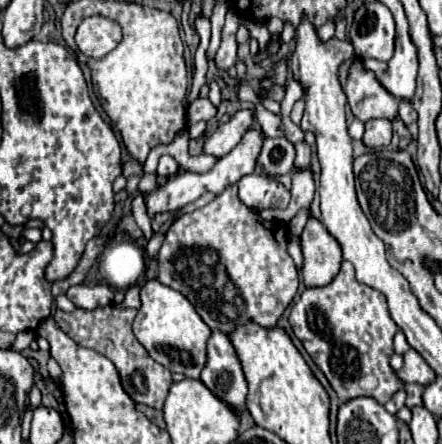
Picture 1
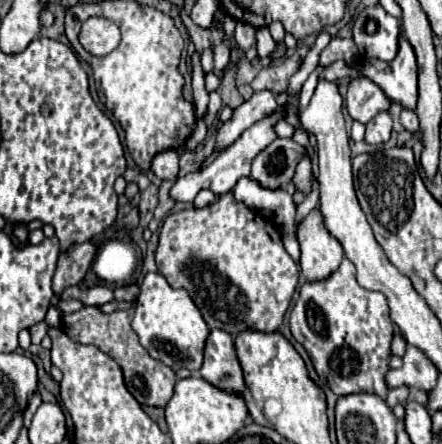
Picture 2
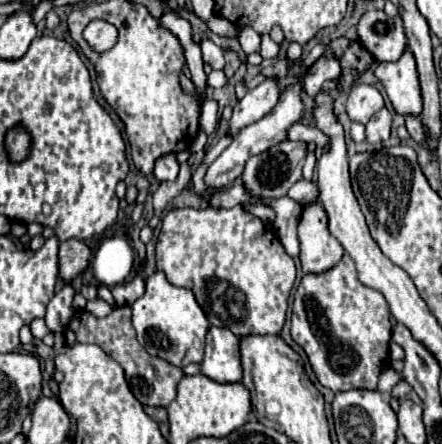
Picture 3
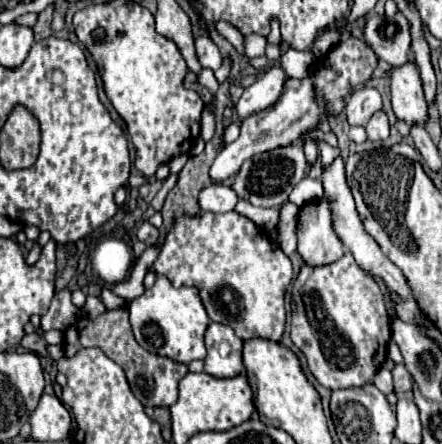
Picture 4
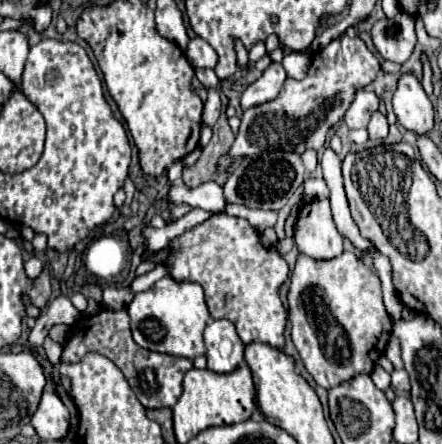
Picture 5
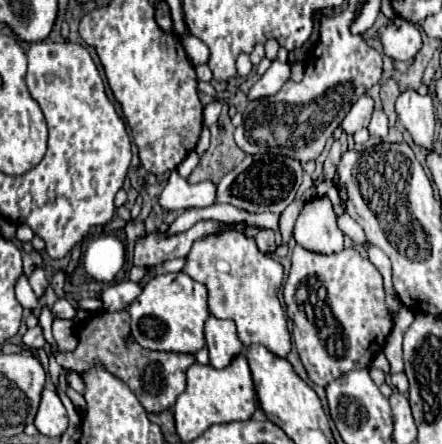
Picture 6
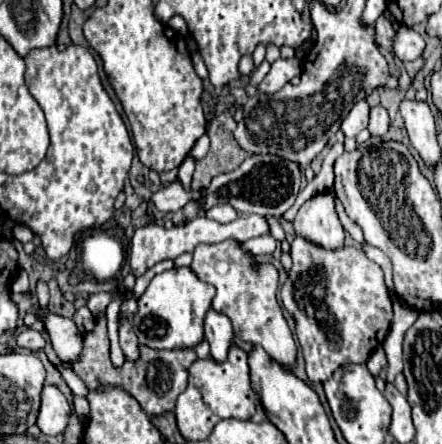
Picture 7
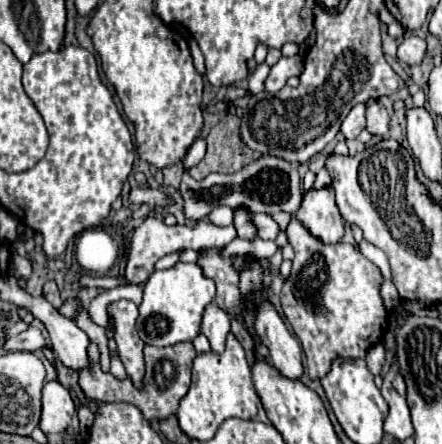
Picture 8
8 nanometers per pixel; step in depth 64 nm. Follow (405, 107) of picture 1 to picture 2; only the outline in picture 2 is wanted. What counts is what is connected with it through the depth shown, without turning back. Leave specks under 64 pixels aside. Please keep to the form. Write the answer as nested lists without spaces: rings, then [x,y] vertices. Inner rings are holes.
[[[402,110],[400,120],[402,120],[402,126],[404,126],[408,132],[416,134],[416,132],[420,130],[420,126],[418,126],[418,118],[416,118],[416,112],[412,112],[412,110]]]

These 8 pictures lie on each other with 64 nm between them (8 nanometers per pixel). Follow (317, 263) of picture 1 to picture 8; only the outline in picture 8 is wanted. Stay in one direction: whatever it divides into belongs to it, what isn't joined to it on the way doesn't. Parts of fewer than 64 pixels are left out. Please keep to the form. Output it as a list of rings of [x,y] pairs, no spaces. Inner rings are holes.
[[[330,186],[310,190],[304,194],[300,212],[294,214],[316,238],[334,244],[342,240],[344,218],[336,206],[336,198]]]

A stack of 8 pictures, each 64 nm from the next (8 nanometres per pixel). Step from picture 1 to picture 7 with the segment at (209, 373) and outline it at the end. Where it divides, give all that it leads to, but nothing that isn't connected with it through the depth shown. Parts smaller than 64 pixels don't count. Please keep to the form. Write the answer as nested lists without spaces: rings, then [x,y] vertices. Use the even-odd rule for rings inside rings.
[[[210,308],[204,320],[204,338],[210,342],[210,356],[216,362],[224,362],[228,348],[234,342],[234,330],[228,316]]]

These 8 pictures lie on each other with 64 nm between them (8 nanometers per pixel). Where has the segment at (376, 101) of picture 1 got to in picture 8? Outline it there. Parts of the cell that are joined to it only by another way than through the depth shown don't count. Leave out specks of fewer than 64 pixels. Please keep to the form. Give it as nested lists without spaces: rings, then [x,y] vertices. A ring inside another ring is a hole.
[[[356,104],[356,106],[350,110],[350,114],[344,118],[340,130],[342,130],[342,134],[346,136],[346,140],[358,138],[358,134],[364,130],[364,126],[366,126],[364,110],[366,110],[364,104]]]

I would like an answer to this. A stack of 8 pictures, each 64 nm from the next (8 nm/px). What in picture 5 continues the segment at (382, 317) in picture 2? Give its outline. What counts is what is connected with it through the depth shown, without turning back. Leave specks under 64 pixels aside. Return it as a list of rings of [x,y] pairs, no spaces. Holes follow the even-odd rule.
[[[344,250],[332,260],[314,260],[306,254],[298,254],[288,290],[288,320],[292,326],[292,342],[302,362],[322,388],[332,388],[362,372],[370,374],[392,334],[392,320],[382,304],[380,278],[350,250]]]

